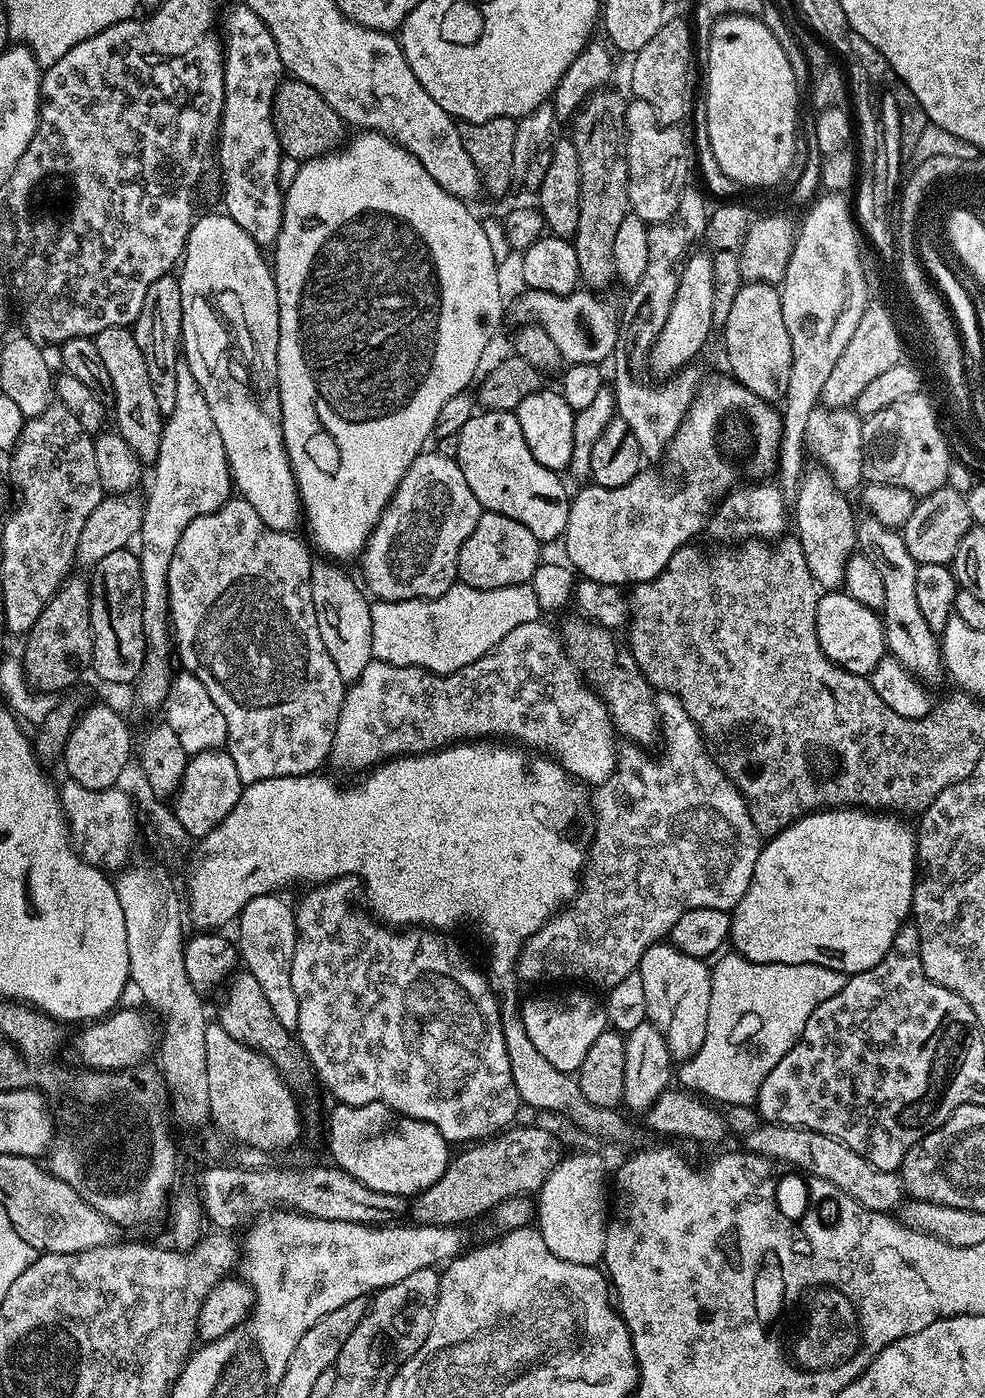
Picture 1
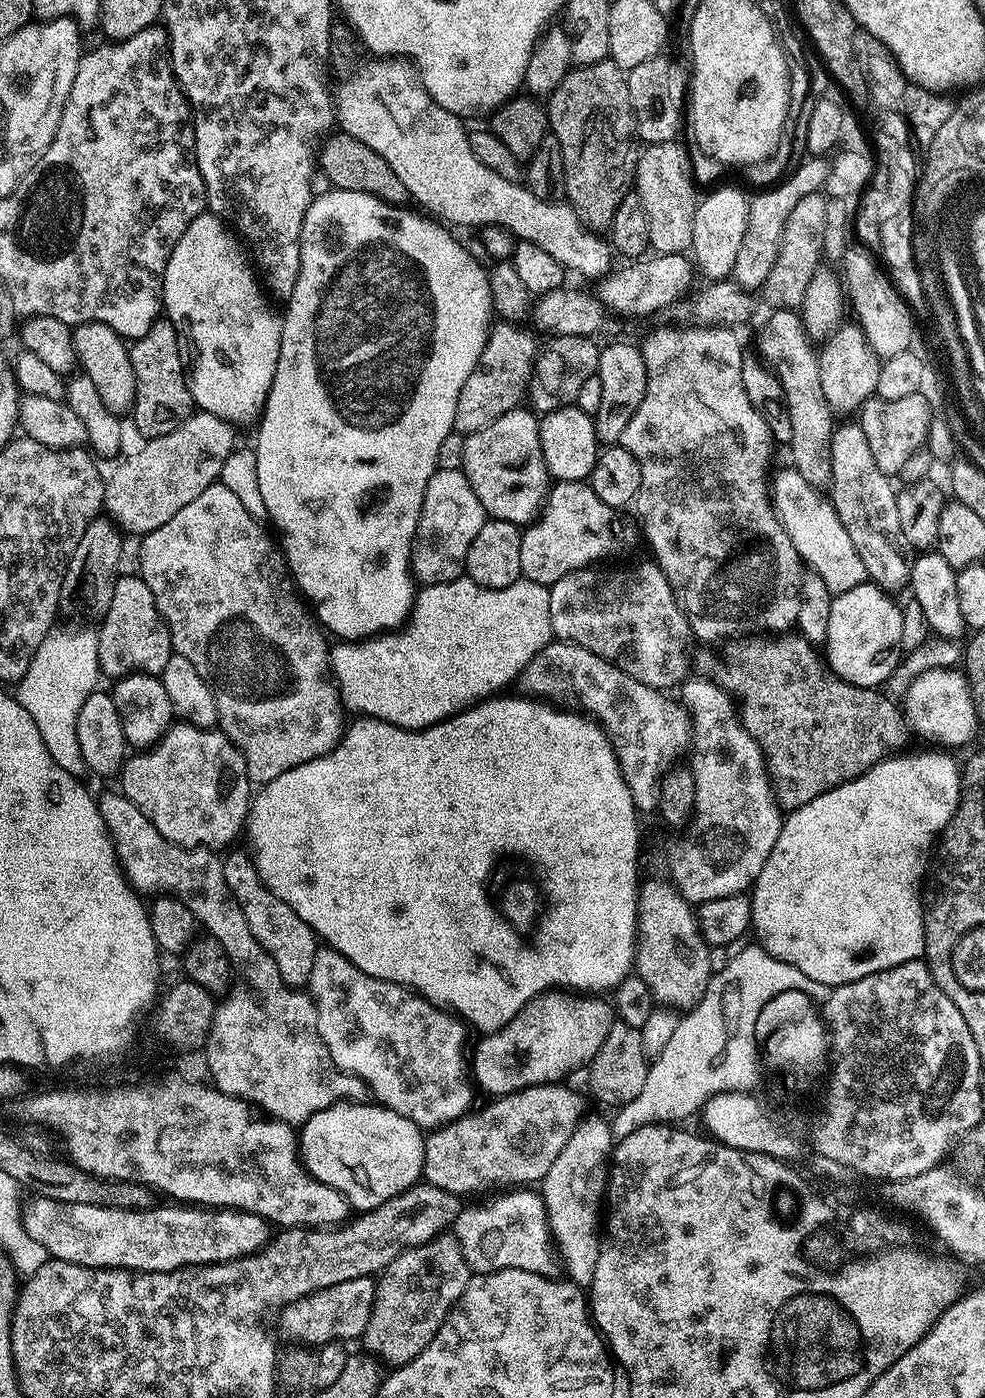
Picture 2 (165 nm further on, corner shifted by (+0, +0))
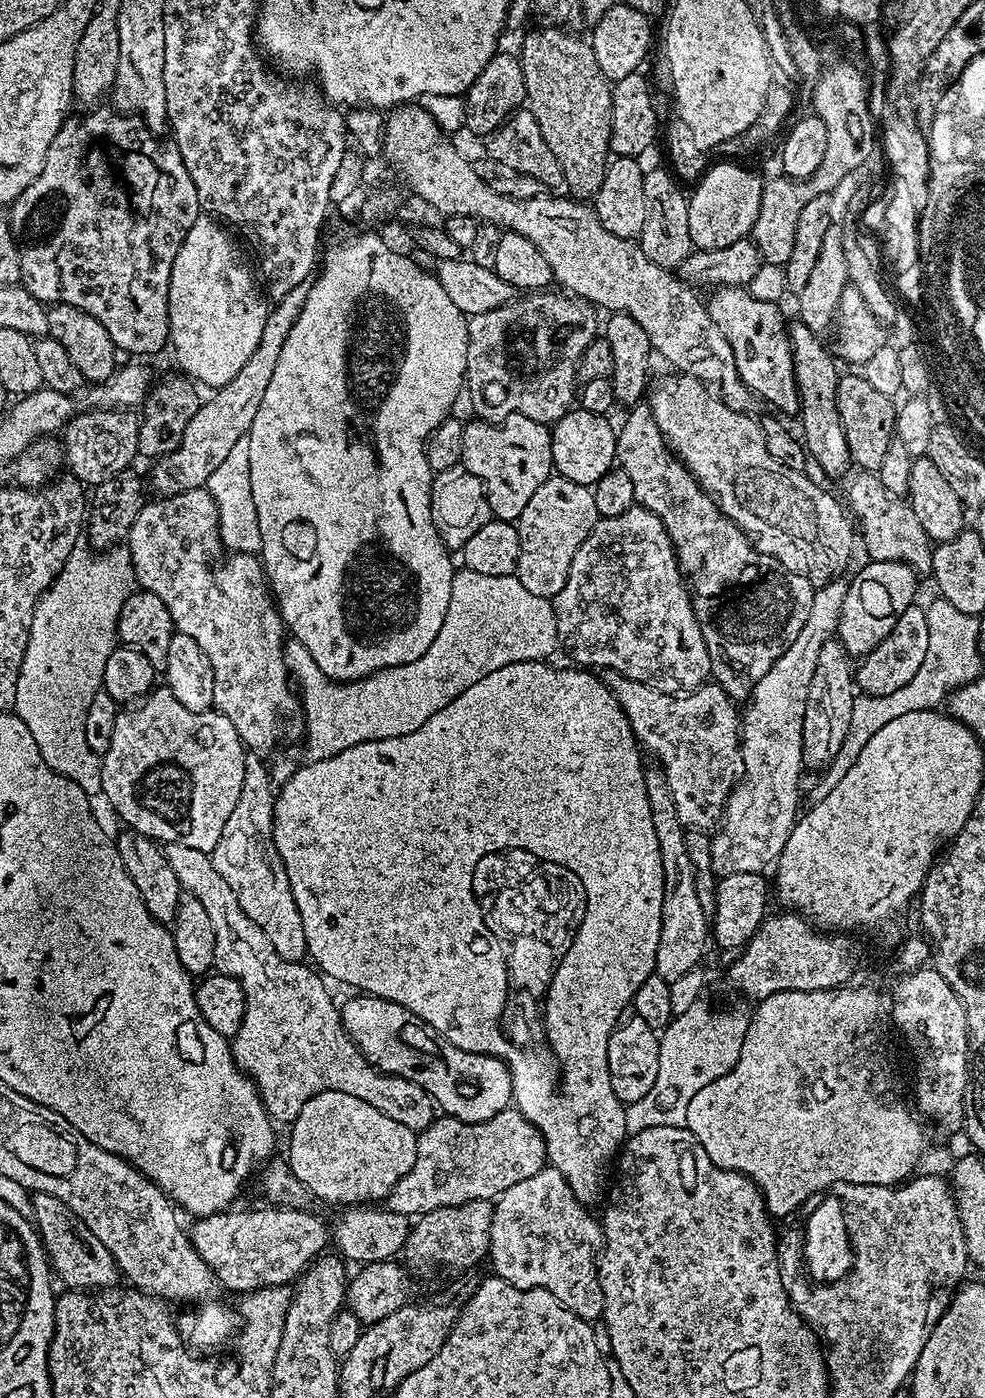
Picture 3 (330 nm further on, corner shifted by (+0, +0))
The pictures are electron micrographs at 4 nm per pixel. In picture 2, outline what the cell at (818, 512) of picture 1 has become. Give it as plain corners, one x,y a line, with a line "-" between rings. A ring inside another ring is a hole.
776,310
760,332
760,350
774,369
784,391
783,407
790,422
791,467
816,489
823,489
832,482
832,434
834,413
822,394
822,378
817,353
811,350
803,321
792,310

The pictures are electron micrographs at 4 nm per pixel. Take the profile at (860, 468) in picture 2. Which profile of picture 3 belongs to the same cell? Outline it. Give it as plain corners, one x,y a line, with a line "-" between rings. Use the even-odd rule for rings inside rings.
802,322
791,325
790,335
800,385
798,420
801,420
800,424
804,427
802,443
814,464
817,464
826,475
847,477
848,467
851,469
854,463
850,450
846,446
846,430
842,430
842,418
838,408
841,373
836,372
837,361
831,351
828,353
824,349
824,344
820,341
823,339
817,333
811,332

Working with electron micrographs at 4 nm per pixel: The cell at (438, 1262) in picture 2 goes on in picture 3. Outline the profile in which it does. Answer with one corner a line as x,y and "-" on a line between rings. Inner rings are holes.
471,1200
458,1206
442,1206
424,1216
415,1217
402,1253
407,1267
417,1268
420,1272
427,1268
449,1268
452,1272
464,1272
467,1268
476,1268
480,1263
485,1263
490,1246
492,1205
491,1200

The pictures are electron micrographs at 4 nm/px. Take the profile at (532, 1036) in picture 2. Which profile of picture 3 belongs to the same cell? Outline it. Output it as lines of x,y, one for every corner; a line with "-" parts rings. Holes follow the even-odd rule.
367,994
353,995
353,1000
348,1000
340,1008
340,1020
344,1028
350,1034
350,1038
358,1046
358,1050
366,1059
376,1065
381,1072
391,1076
401,1076
426,1090
433,1105
443,1115
452,1116
462,1122
477,1124
494,1118
502,1110
506,1110
513,1103
512,1099
512,1075
507,1064
496,1056
486,1054
474,1054
466,1050
458,1050
434,1026
430,1026
418,1014
406,1010
389,1000
383,1000
377,996

